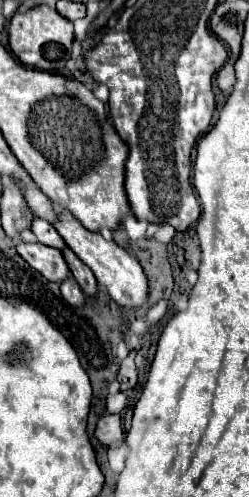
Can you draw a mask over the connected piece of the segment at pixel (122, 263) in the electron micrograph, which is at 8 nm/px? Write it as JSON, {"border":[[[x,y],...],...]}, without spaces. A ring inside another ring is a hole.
{"border":[[[59,212],[59,222],[55,224],[57,232],[63,236],[67,246],[93,270],[97,282],[107,288],[109,296],[121,306],[121,308],[141,308],[149,298],[149,280],[143,272],[139,260],[125,252],[121,246],[117,246],[113,240],[105,240],[99,232],[89,232],[67,212]]]}

